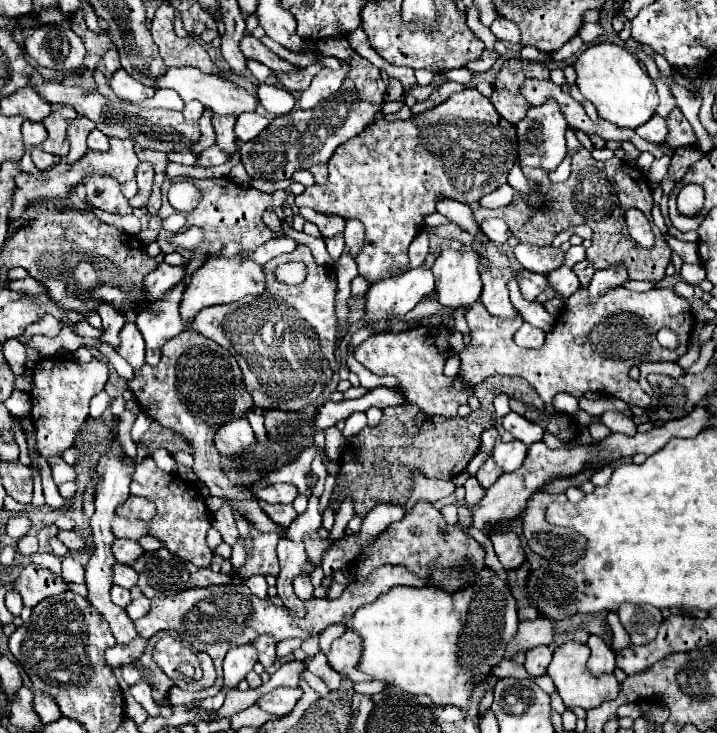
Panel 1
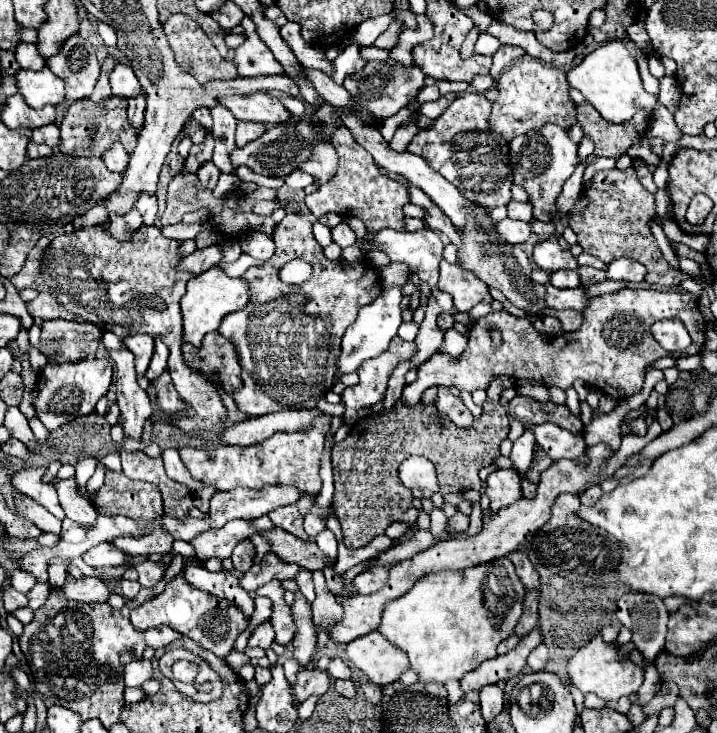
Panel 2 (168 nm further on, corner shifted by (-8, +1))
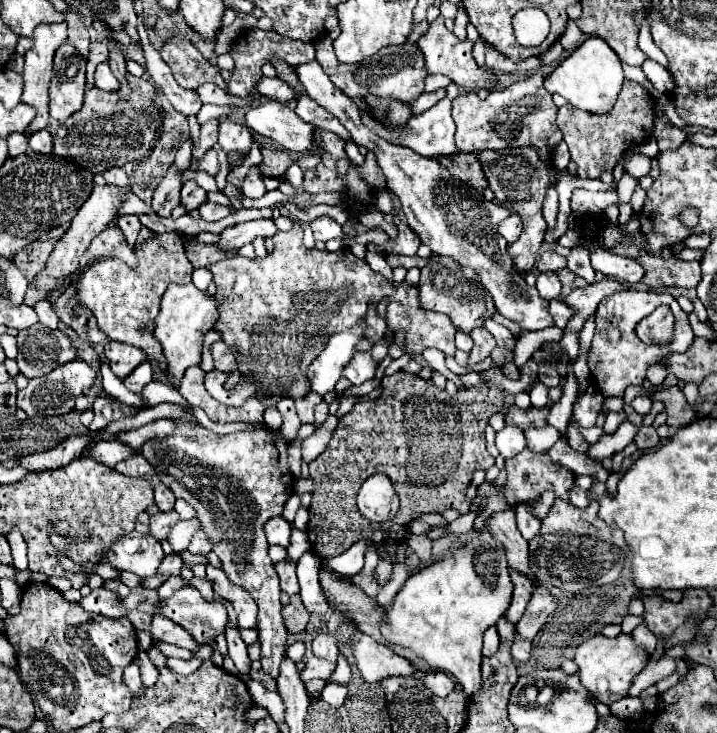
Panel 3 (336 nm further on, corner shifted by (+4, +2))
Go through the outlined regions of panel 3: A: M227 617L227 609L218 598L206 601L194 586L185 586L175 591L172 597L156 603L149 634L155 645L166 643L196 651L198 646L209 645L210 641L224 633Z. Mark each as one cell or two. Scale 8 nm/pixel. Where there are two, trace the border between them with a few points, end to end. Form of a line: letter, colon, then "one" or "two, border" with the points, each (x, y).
A: two, border (153, 616), (165, 616), (176, 622), (192, 638), (197, 646)

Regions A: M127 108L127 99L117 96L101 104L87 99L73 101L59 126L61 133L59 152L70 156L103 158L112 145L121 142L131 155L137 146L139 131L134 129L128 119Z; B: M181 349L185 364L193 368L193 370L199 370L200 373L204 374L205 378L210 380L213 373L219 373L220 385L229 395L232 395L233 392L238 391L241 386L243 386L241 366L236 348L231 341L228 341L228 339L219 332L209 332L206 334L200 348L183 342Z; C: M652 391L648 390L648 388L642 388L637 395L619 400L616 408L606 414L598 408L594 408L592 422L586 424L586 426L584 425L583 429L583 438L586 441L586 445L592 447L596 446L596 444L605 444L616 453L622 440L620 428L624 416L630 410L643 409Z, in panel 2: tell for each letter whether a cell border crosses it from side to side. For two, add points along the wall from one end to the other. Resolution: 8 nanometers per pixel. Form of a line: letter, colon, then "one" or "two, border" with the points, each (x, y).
A: one
B: one
C: one

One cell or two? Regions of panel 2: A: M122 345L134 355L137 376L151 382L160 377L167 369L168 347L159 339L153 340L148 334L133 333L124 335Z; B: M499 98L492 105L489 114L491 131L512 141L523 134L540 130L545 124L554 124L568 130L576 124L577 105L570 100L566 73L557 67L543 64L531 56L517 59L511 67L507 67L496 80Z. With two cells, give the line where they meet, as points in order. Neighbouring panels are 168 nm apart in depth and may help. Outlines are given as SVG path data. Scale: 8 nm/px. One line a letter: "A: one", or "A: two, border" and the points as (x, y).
A: two, border (155, 340), (153, 354), (143, 374)
B: one

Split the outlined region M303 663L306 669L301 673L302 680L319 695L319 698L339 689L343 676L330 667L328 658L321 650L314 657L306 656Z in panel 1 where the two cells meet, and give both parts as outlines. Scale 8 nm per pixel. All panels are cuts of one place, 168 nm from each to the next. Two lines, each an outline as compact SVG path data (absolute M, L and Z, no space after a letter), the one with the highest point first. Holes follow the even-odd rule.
M321 650L314 655L314 657L306 656L303 659L303 663L306 669L312 674L317 675L320 680L326 683L329 692L337 691L343 681L343 676L340 676L328 663L328 658Z
M303 669L302 673L302 680L304 680L308 686L310 686L316 694L319 695L319 698L325 697L329 694L328 686L324 681L320 680L317 675L312 674L308 669Z

